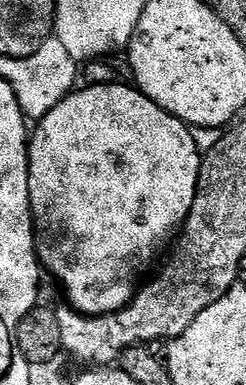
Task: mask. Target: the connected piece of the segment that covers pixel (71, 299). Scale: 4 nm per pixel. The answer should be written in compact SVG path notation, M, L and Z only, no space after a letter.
M96 83L93 87L82 87L73 90L72 94L67 95L62 102L54 105L54 109L50 109L46 117L39 119L31 132L28 141L30 205L34 226L38 232L38 254L43 270L47 274L49 271L60 282L60 287L68 298L65 299L67 306L74 311L81 311L84 315L109 315L114 311L121 311L127 303L132 302L141 282L140 274L155 261L156 254L164 246L167 248L173 242L174 236L188 220L198 189L202 147L200 151L195 137L192 136L193 128L189 124L166 113L166 109L150 101L150 97L143 95L135 86L127 87L124 83Z

